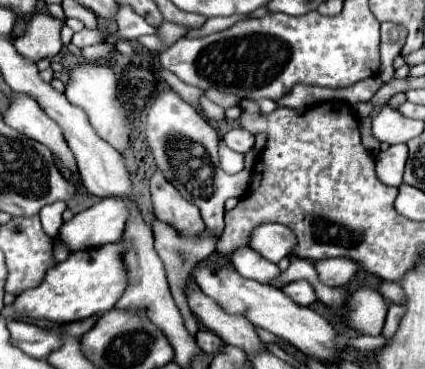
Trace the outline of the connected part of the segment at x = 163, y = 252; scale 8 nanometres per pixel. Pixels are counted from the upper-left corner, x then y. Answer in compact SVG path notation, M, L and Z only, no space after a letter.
M159 220L153 222L153 234L155 234L155 250L157 250L159 258L161 258L163 264L165 264L165 270L167 270L167 280L169 280L169 286L171 286L173 300L175 300L175 304L177 304L177 308L179 308L185 320L187 330L195 337L199 331L199 323L188 307L183 288L185 288L185 282L187 282L189 274L191 274L193 264L197 264L199 260L205 260L209 254L213 254L213 252L216 251L216 243L220 235L205 229L201 236L197 238L185 238L185 236L177 234L175 230L171 230L167 224L163 224L163 222L159 222Z

